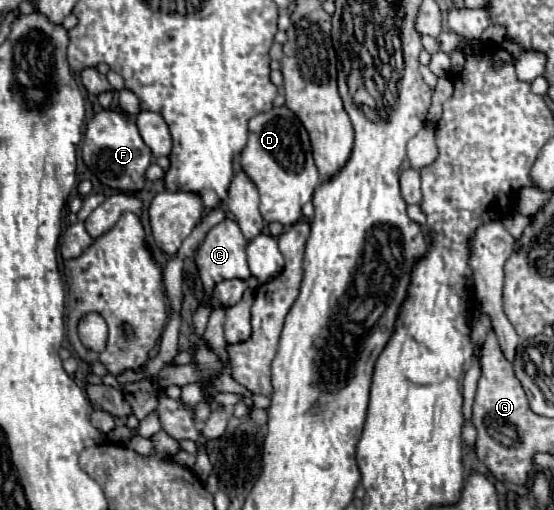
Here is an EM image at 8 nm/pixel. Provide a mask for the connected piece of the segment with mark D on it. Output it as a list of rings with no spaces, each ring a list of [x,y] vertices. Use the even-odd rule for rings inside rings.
[[[287,106],[271,108],[269,112],[261,112],[249,120],[249,138],[239,164],[259,190],[259,210],[267,224],[281,222],[283,226],[291,226],[299,222],[303,204],[313,198],[313,192],[321,182],[311,156],[307,130]]]

